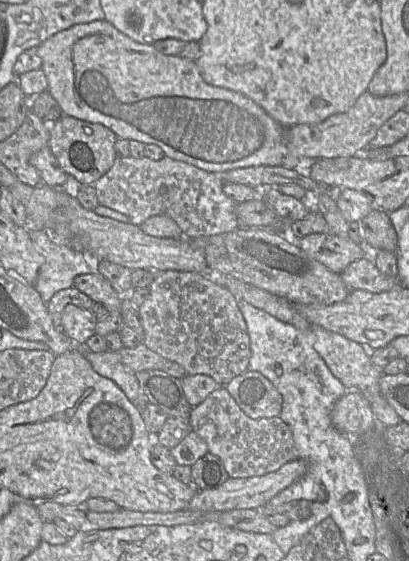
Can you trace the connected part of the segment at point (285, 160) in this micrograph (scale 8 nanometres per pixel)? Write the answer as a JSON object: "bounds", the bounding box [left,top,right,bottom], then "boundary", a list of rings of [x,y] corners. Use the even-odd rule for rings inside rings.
{"bounds":[38,19,309,173],"boundary":[[[105,19],[76,24],[59,31],[41,43],[38,46],[38,52],[42,59],[42,69],[48,81],[47,90],[58,102],[63,113],[87,122],[100,123],[111,129],[118,138],[137,140],[144,144],[156,144],[162,148],[165,156],[213,173],[259,165],[283,166],[285,168],[302,168],[309,165],[309,161],[289,155],[286,139],[287,129],[278,124],[253,100],[239,92],[206,83],[194,60],[183,58],[179,55],[165,55],[159,52],[152,44],[144,44],[133,40]]]}

